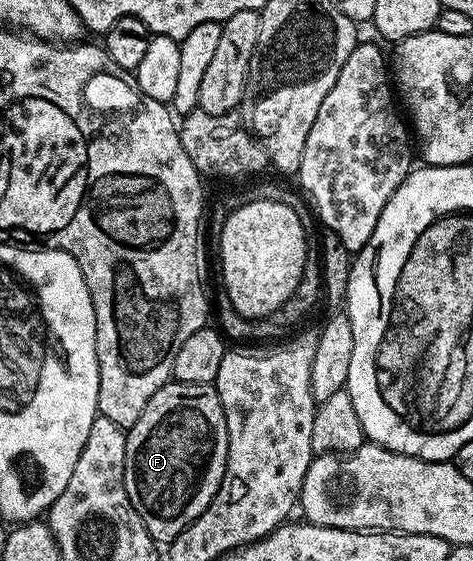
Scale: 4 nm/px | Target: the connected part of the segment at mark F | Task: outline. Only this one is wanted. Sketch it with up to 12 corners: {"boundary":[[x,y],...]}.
{"boundary":[[170,380],[128,427],[125,487],[168,544],[225,475],[216,389]]}

